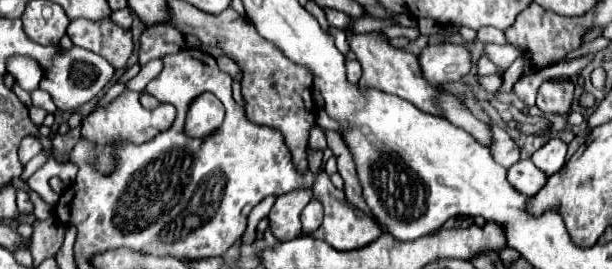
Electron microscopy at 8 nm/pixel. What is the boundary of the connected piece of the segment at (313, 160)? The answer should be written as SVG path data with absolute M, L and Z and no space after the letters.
M307 146L307 160L308 166L311 170L311 174L315 176L315 182L313 182L313 198L317 198L323 206L325 206L325 218L323 218L323 224L319 226L317 232L311 232L313 238L321 238L325 240L327 244L331 244L335 250L355 250L355 248L363 248L367 244L371 244L373 240L377 240L381 236L381 226L377 224L377 220L369 214L365 214L363 210L359 210L357 206L349 204L349 200L345 198L343 190L337 190L327 172L321 170L320 166L322 163L323 152L313 152L309 150Z

